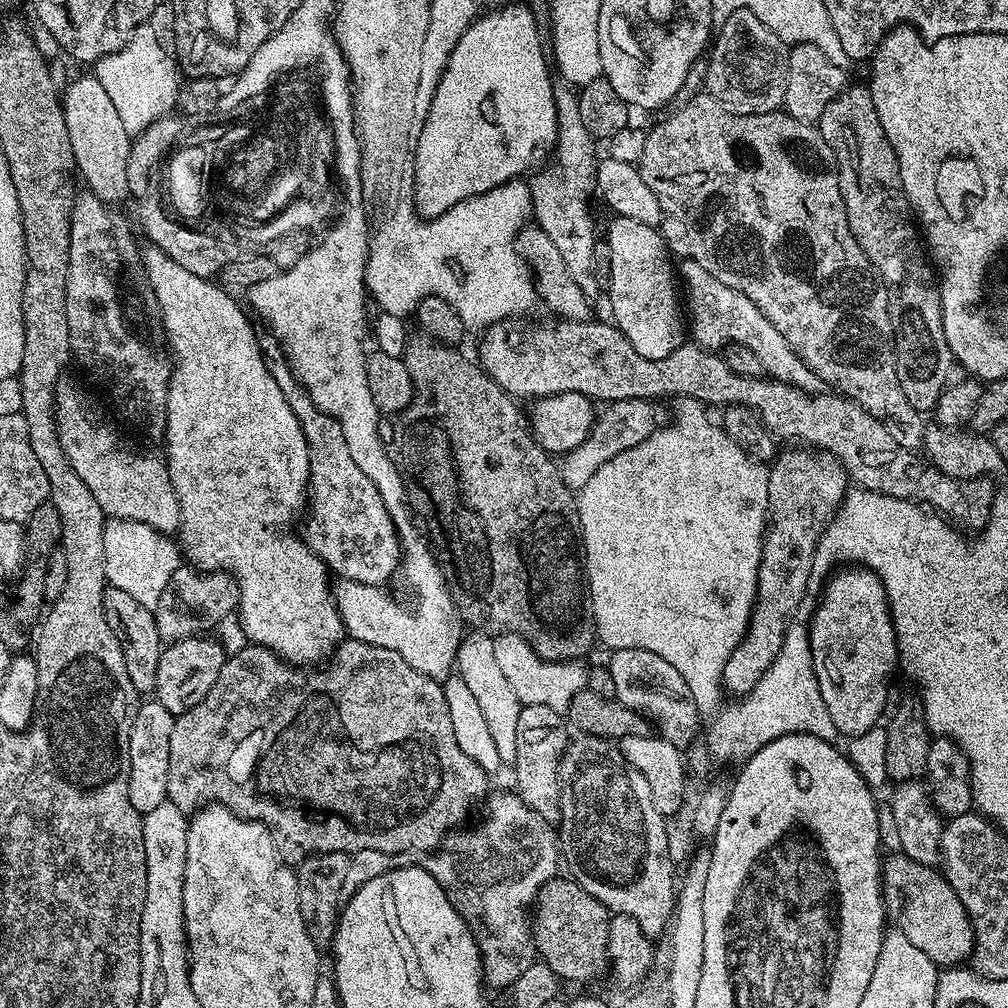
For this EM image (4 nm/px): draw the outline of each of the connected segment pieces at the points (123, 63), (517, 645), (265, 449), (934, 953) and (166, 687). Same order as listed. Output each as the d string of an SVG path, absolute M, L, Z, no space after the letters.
M145 22L137 26L125 48L102 57L94 65L94 75L98 82L102 82L110 102L114 102L114 110L118 110L122 126L126 126L129 136L133 138L146 130L149 124L169 115L180 99L182 76L177 61L169 49L168 52L164 49L154 25Z
M506 634L493 642L494 655L506 682L518 694L521 705L550 706L550 710L567 713L570 702L588 686L588 668L574 660L544 660L521 636Z
M148 246L142 252L142 267L145 276L148 277L148 287L152 290L152 296L156 299L156 305L160 311L160 321L164 323L164 339L170 349L172 365L172 377L168 383L168 422L162 437L163 443L168 443L168 457L166 463L170 482L174 486L174 494L178 498L180 507L180 527L178 529L178 547L183 559L190 562L191 567L202 572L229 572L238 582L240 591L240 606L238 618L244 627L244 635L251 643L266 646L274 654L278 654L281 660L293 666L316 666L327 661L336 650L336 645L345 639L344 623L340 612L336 608L334 588L328 585L330 569L328 565L319 560L299 535L288 536L287 528L291 526L292 519L301 515L306 504L308 494L308 471L310 470L310 458L306 438L302 434L302 426L290 410L282 390L278 390L278 382L266 370L264 353L260 350L260 340L252 329L246 313L240 309L240 304L231 296L227 287L221 286L215 279L199 277L192 274L185 267L180 266L173 258L168 257L160 248Z
M892 854L883 861L882 883L884 886L884 910L891 927L910 938L918 949L933 960L937 966L944 964L960 964L969 959L972 954L972 945L976 943L976 936L972 932L972 923L950 882L944 876L943 871L937 870L928 864L914 862L903 854Z
M204 634L191 636L190 639L169 643L161 651L154 696L172 715L177 716L192 709L210 692L210 687L214 686L228 655L224 651L223 643L212 638L215 637Z

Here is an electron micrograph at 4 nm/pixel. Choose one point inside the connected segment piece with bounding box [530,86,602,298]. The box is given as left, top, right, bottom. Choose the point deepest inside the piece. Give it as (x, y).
(559, 197)

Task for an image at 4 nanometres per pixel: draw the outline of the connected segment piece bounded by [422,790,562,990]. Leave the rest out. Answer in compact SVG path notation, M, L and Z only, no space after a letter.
M515 791L494 792L487 797L488 809L484 812L484 821L473 828L461 827L445 836L444 843L425 859L428 861L423 861L422 867L438 882L438 886L442 886L446 898L450 898L454 910L475 936L484 967L485 985L489 989L507 990L514 981L522 978L524 971L537 963L538 953L536 939L532 936L530 913L540 887L557 879L556 867L561 867L562 853L557 829L553 825L551 828L545 817L539 816Z

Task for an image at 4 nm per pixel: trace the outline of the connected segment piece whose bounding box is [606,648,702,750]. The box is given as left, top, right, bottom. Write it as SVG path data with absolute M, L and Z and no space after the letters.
M618 648L609 656L612 657L606 660L606 665L614 678L615 699L653 721L655 731L675 748L687 749L692 735L700 728L702 713L690 694L690 686L686 686L686 678L682 678L682 674L678 674L670 662L658 658L658 654L650 654L650 650Z

